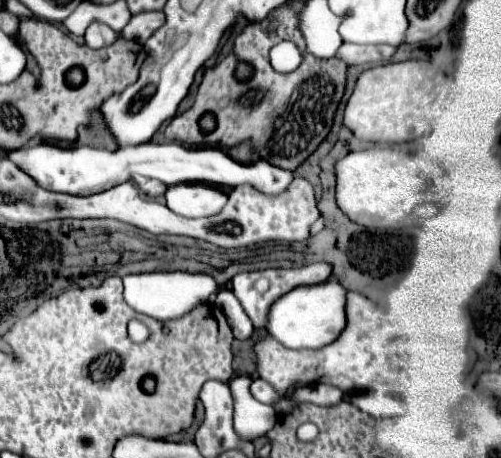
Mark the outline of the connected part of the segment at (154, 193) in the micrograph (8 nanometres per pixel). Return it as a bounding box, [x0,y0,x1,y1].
[132,175,166,197]

